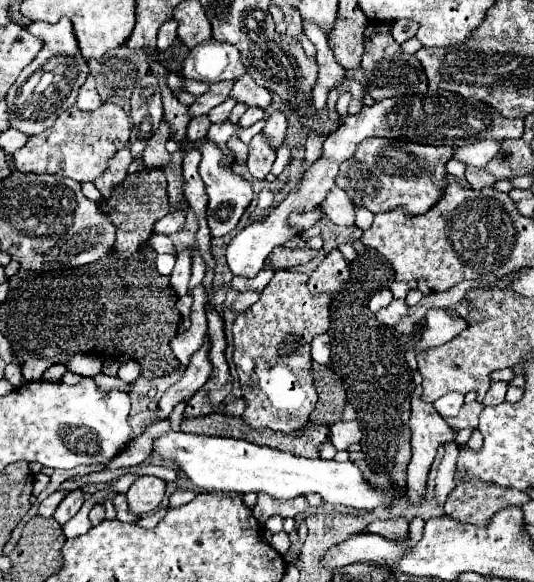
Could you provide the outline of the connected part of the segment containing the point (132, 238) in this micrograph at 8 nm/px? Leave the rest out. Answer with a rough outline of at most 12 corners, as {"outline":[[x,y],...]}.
{"outline":[[160,168],[132,172],[100,200],[128,260],[170,210]]}

